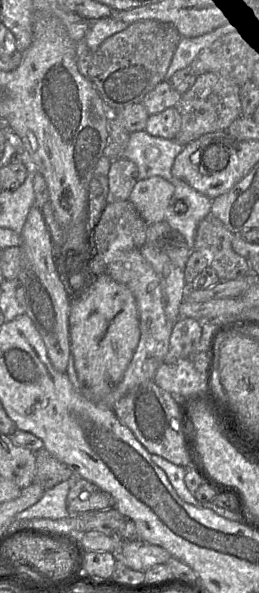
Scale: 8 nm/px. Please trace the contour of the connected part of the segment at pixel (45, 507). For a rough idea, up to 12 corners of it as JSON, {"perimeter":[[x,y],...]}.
{"perimeter":[[76,477],[45,490],[16,520],[62,519],[71,515],[66,499]]}

